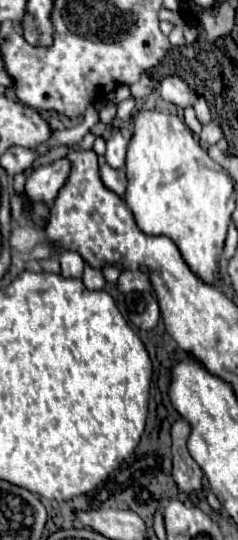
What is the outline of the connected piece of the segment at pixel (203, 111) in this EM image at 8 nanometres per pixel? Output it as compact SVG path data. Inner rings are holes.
M198 96L198 98L196 98L194 110L196 110L196 116L198 116L200 124L206 124L206 122L210 122L210 108L208 108L208 104L206 104L206 100L204 100L202 96Z

